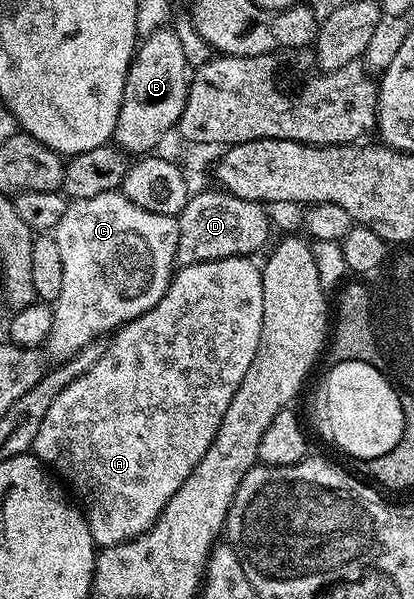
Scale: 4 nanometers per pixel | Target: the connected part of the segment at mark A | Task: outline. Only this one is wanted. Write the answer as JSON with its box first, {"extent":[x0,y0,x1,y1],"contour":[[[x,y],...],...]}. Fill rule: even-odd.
{"extent":[31,255,263,548],"contour":[[[240,255],[219,261],[192,263],[180,268],[169,280],[169,288],[165,290],[160,301],[147,313],[128,320],[110,338],[114,339],[108,340],[103,357],[99,357],[99,361],[95,361],[95,365],[91,365],[91,369],[87,369],[78,379],[71,381],[71,385],[67,385],[67,389],[63,389],[63,393],[59,393],[55,401],[51,401],[51,409],[47,409],[43,425],[39,425],[39,433],[35,433],[31,451],[46,468],[52,469],[58,476],[61,474],[60,478],[68,484],[71,491],[73,486],[72,494],[83,508],[91,537],[98,548],[124,543],[146,530],[157,515],[163,513],[167,501],[175,497],[179,485],[183,485],[183,481],[191,477],[195,465],[199,465],[203,453],[207,453],[207,449],[213,444],[215,433],[223,421],[223,413],[227,413],[227,405],[231,405],[231,397],[235,397],[235,389],[239,389],[239,381],[243,381],[247,369],[251,369],[251,361],[255,361],[255,349],[259,349],[259,333],[263,329],[263,281],[261,267],[253,262],[252,258]]]}

